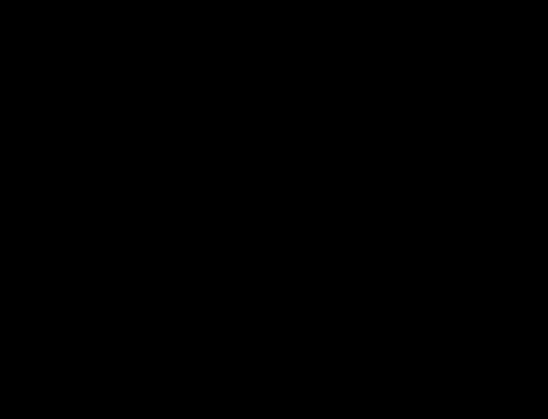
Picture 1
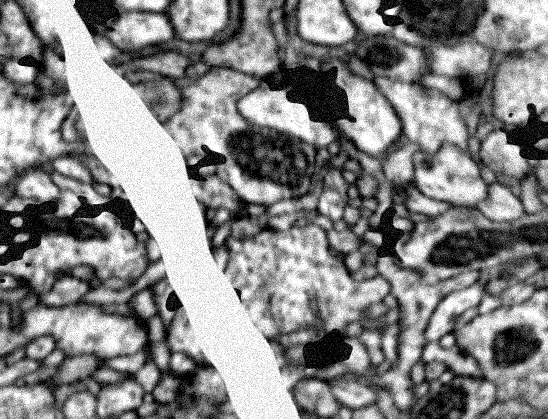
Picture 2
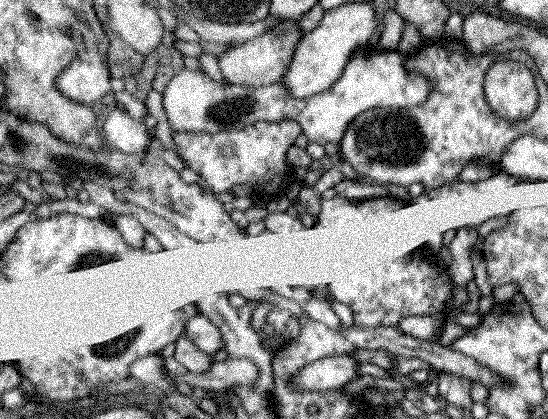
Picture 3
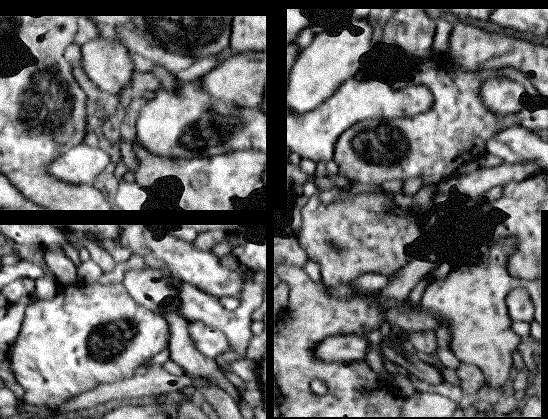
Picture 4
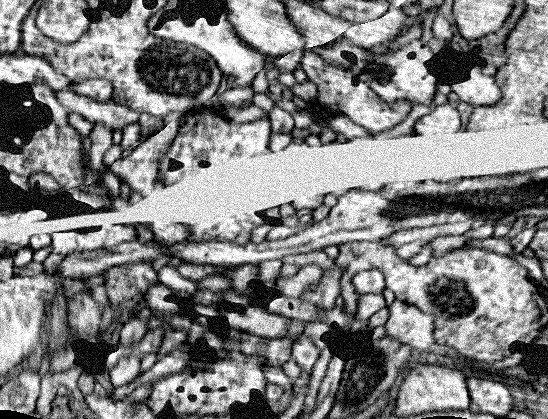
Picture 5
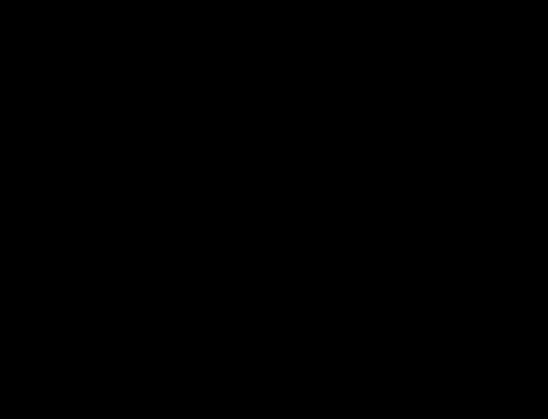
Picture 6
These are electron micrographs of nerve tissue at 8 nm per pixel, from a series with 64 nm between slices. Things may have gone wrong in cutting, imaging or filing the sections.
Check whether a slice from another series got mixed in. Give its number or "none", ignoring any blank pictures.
none

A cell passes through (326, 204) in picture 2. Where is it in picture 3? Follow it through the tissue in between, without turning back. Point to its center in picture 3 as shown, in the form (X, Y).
(308, 199)

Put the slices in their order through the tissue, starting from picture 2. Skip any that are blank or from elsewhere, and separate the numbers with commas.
2, 5, 3, 4

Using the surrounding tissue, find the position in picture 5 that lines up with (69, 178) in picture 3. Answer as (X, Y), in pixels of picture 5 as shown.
(490, 217)

